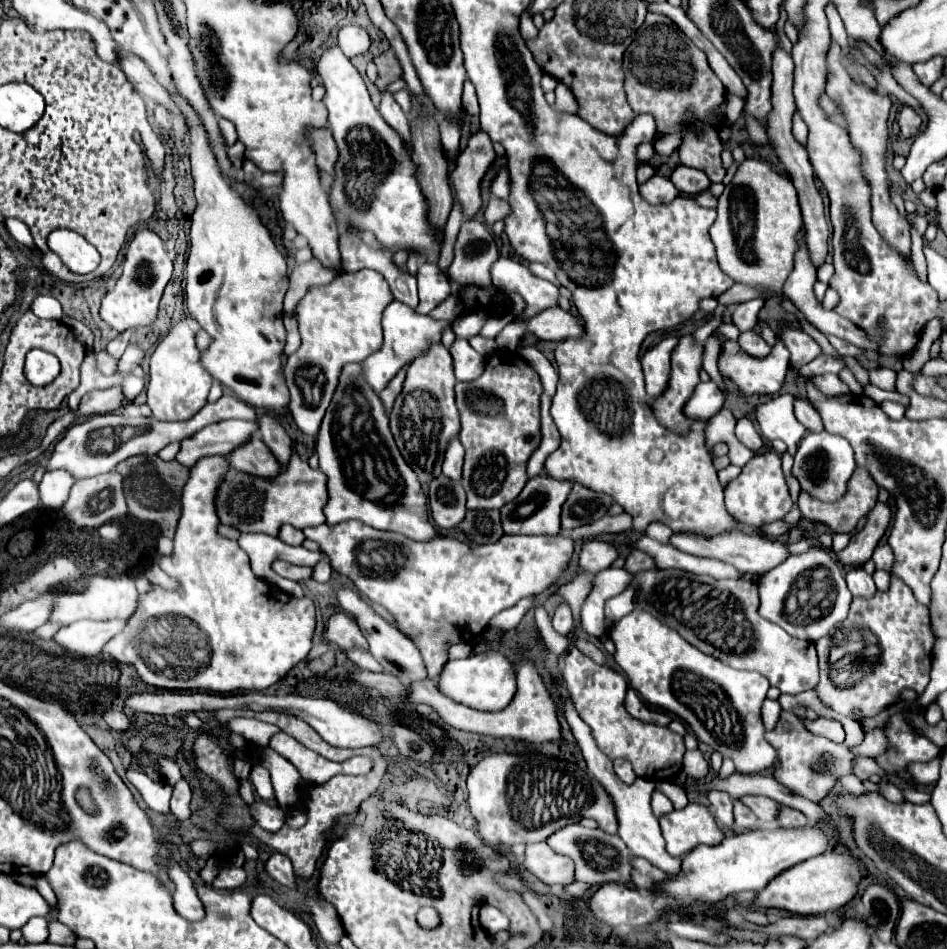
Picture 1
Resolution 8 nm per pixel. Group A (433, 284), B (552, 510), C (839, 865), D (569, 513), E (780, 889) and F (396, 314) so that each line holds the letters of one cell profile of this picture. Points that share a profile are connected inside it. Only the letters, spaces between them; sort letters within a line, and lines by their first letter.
A
B
C E
D
F

